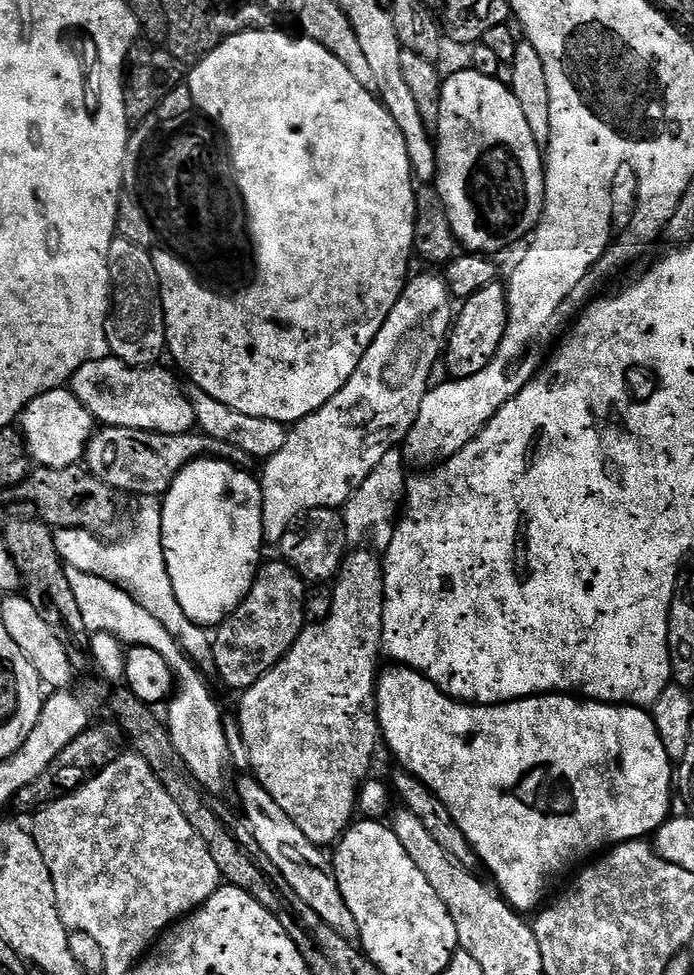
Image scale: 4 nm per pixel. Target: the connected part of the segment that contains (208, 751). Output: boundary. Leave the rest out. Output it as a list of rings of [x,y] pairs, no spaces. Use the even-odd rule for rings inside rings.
[[[66,567],[66,578],[70,582],[70,590],[74,590],[74,599],[78,601],[78,610],[82,613],[82,622],[89,633],[111,632],[121,644],[138,648],[158,650],[162,658],[170,666],[174,680],[174,695],[167,701],[168,716],[166,723],[168,733],[174,742],[174,750],[182,754],[186,766],[202,786],[206,786],[213,794],[223,793],[224,779],[228,776],[228,739],[224,733],[225,713],[220,713],[216,700],[212,697],[209,681],[204,679],[196,665],[188,659],[178,641],[172,637],[170,630],[150,614],[126,590],[106,582],[106,578],[98,578],[94,574],[86,574],[82,570]]]

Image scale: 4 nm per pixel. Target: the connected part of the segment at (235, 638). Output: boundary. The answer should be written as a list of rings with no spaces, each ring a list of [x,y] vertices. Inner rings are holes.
[[[276,558],[273,564],[261,563],[256,580],[250,586],[244,601],[215,629],[212,649],[214,650],[216,675],[221,681],[224,679],[230,687],[240,688],[239,690],[252,688],[290,651],[306,627],[304,619],[305,587],[306,581],[289,564],[284,563],[283,559]]]

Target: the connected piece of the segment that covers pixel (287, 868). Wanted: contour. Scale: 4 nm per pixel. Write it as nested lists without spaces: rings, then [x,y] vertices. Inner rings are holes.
[[[245,774],[236,784],[236,796],[240,799],[238,803],[239,811],[242,813],[242,819],[247,824],[250,831],[254,834],[254,842],[262,846],[266,858],[282,870],[282,878],[294,886],[294,894],[330,926],[330,930],[338,930],[342,938],[355,941],[359,937],[358,922],[354,922],[354,914],[350,914],[350,906],[346,906],[346,898],[342,898],[342,890],[338,890],[336,874],[332,870],[329,857],[324,857],[325,849],[321,845],[310,842],[298,826],[294,826],[292,819],[270,798],[270,794],[263,786],[256,781],[255,776]]]

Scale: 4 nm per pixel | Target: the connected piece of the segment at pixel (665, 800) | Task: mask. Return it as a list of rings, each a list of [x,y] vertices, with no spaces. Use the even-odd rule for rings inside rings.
[[[388,667],[392,668],[386,669],[385,672],[383,669],[376,681],[376,720],[380,724],[383,743],[388,743],[389,750],[396,755],[396,760],[400,763],[397,765],[402,766],[403,771],[414,774],[444,803],[450,818],[456,823],[458,830],[462,830],[462,834],[476,852],[479,863],[485,864],[489,874],[496,879],[494,884],[500,895],[517,912],[535,913],[545,903],[544,895],[547,894],[548,887],[559,876],[566,875],[568,871],[571,873],[577,866],[591,861],[597,853],[609,846],[624,844],[627,840],[644,840],[651,837],[656,829],[669,819],[668,807],[672,804],[672,796],[674,800],[674,764],[668,759],[666,746],[662,746],[662,738],[652,720],[651,711],[634,708],[630,704],[585,702],[572,694],[527,696],[524,700],[510,700],[506,704],[465,704],[453,700],[437,684],[430,682],[413,668]]]

